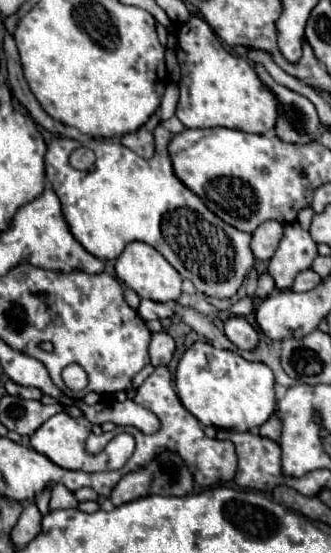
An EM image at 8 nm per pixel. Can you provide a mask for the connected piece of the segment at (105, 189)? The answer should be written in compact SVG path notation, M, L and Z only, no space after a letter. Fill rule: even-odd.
M158 125L154 129L156 153L148 161L120 141L94 141L96 163L90 171L72 169L68 163L70 153L80 143L76 139L56 137L48 143L44 157L46 177L54 183L72 235L94 257L116 259L128 243L142 241L162 253L164 259L204 295L218 299L232 297L254 265L250 235L218 219L176 179L166 151L172 137L170 131Z

